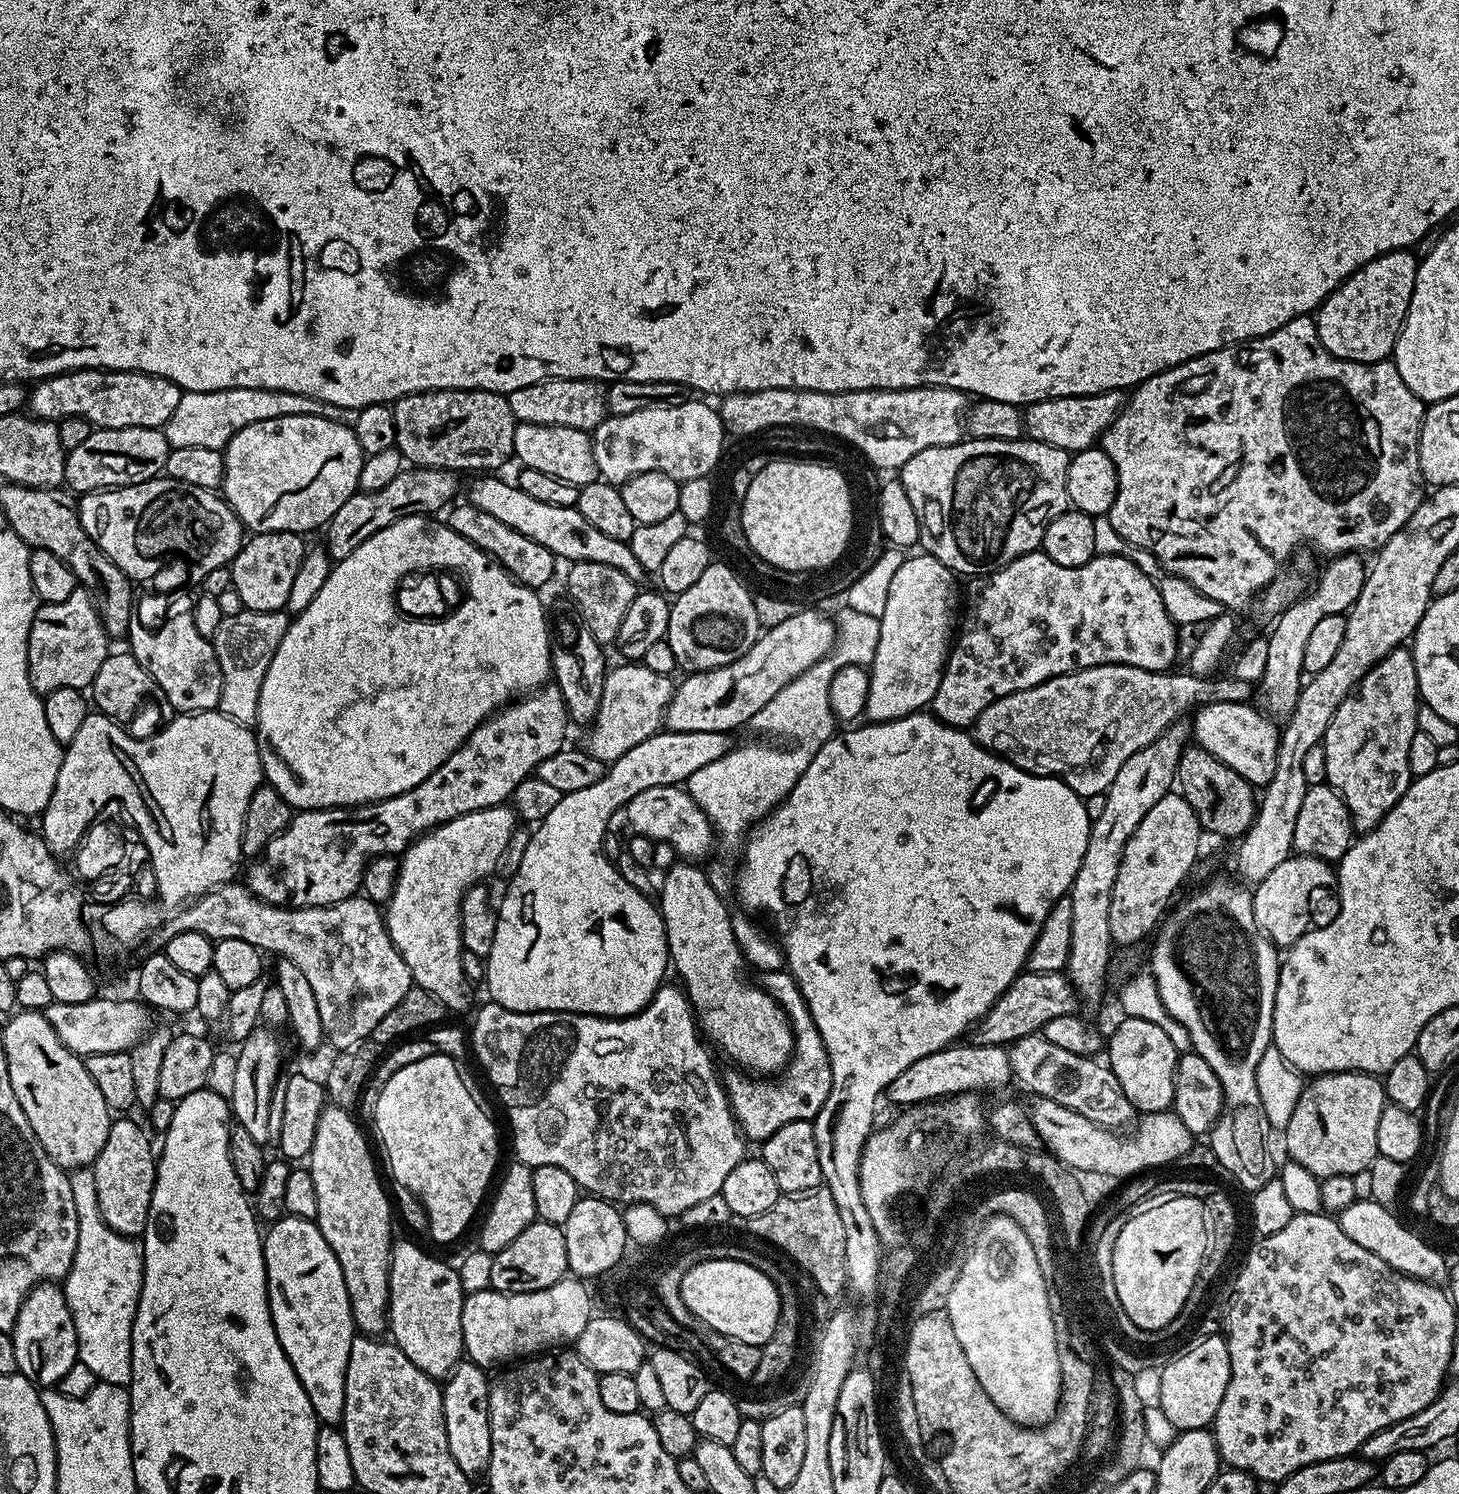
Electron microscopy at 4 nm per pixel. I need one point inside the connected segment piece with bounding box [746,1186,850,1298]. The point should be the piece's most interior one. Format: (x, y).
(805, 1224)

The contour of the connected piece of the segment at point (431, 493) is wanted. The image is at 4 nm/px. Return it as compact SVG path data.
M408 466L398 474L398 478L394 478L394 482L382 486L382 490L356 491L349 500L342 502L342 506L338 506L338 514L334 514L334 518L326 525L328 555L333 561L337 561L346 558L346 554L354 554L354 550L358 550L358 546L362 546L366 538L378 534L378 530L386 530L386 526L398 522L398 518L439 513L436 511L447 500L457 499L456 480L458 480L457 473L445 472L443 468Z

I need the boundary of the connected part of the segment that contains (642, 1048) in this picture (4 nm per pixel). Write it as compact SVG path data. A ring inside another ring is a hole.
M668 982L659 988L650 1003L638 1014L619 1018L587 1016L577 1012L515 1012L491 1002L485 1002L480 1009L475 1009L476 1021L472 1024L472 1032L470 1028L470 1052L474 1060L476 1056L477 1062L484 1067L489 1082L496 1087L496 1092L508 1111L508 1120L512 1123L512 1148L516 1151L515 1159L519 1163L528 1164L531 1168L559 1166L566 1170L566 1174L570 1174L570 1178L576 1180L577 1186L585 1193L599 1196L602 1200L610 1200L617 1206L649 1204L669 1218L680 1218L698 1202L720 1194L722 1182L726 1182L730 1170L734 1170L734 1166L745 1159L746 1140L740 1127L736 1125L728 1094L724 1091L718 1072L716 1076L712 1056L704 1049L705 1041L698 1031L692 1003L683 987L673 984Z

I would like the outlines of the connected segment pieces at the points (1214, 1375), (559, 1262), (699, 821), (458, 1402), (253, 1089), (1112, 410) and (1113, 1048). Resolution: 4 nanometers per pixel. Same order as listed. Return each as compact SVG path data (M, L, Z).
M1217 1334L1206 1338L1200 1348L1188 1352L1188 1356L1178 1358L1176 1364L1170 1365L1164 1372L1164 1381L1158 1390L1158 1407L1166 1414L1177 1430L1194 1430L1208 1428L1222 1406L1222 1394L1230 1382L1230 1350L1228 1341Z
M538 1218L530 1226L526 1226L526 1230L522 1230L522 1234L518 1234L518 1238L510 1242L510 1246L495 1253L492 1261L494 1267L490 1273L490 1282L495 1292L522 1294L546 1290L546 1286L554 1286L554 1282L569 1275L563 1227Z
M674 784L650 786L642 790L642 794L634 794L634 798L626 805L627 812L628 824L635 835L645 836L661 845L669 844L680 855L677 857L685 861L703 861L703 856L714 848L712 823L708 821L707 814L701 810L698 802L694 802L692 795L683 787Z
M461 1362L442 1384L446 1442L450 1442L450 1455L454 1457L454 1462L458 1462L458 1470L470 1478L483 1477L490 1462L489 1383L490 1376L485 1369L471 1362Z
M258 1026L242 1041L236 1052L238 1070L236 1071L234 1094L230 1097L230 1107L235 1123L248 1131L254 1142L262 1146L268 1144L269 1113L271 1095L274 1093L276 1081L281 1079L280 1044L271 1027Z
M1123 391L1039 400L1023 409L1024 431L1029 440L1058 446L1069 454L1075 454L1093 447L1099 441L1104 431L1116 421L1116 416L1125 403L1126 396Z
M1124 1016L1121 1024L1112 1032L1112 1037L1107 1037L1106 1052L1108 1057L1106 1063L1112 1069L1114 1078L1118 1078L1118 1086L1122 1086L1122 1094L1130 1098L1133 1109L1137 1113L1145 1114L1152 1112L1167 1112L1172 1108L1174 1098L1174 1070L1176 1069L1176 1052L1174 1045L1170 1042L1169 1034L1153 1022L1148 1022L1143 1018Z

